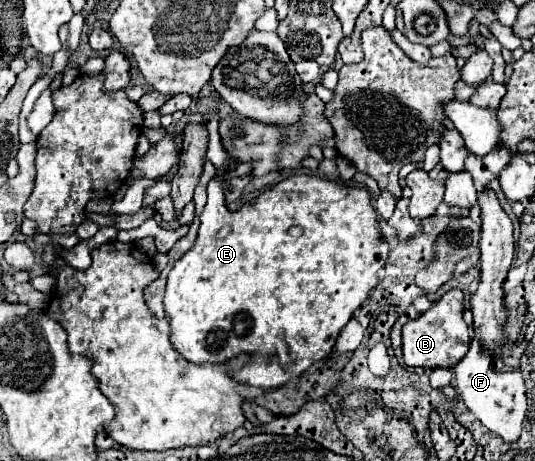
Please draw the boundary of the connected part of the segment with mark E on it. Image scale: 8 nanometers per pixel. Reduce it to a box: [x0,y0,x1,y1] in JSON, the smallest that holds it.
[167,175,389,389]

